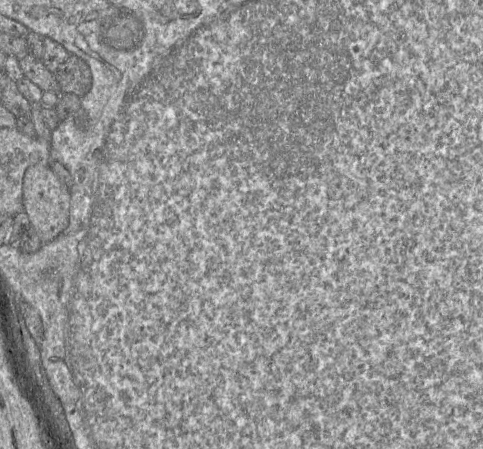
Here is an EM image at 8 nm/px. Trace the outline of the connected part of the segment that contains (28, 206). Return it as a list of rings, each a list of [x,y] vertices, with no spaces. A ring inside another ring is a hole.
[[[32,165],[24,173],[23,208],[42,244],[54,240],[69,224],[70,192],[49,166]]]

